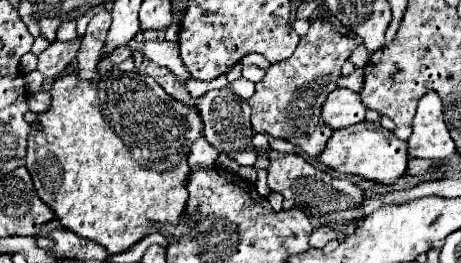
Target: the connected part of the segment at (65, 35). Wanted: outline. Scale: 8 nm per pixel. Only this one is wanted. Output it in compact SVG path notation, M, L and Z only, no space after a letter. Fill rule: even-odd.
M68 20L66 24L62 24L62 26L58 28L58 40L60 40L60 42L70 42L70 40L74 40L74 38L76 38L76 22Z

